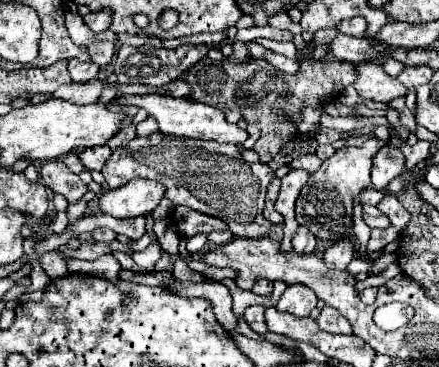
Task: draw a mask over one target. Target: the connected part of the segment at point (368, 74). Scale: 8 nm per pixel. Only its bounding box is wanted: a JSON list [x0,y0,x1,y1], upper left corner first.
[352,62,406,104]

